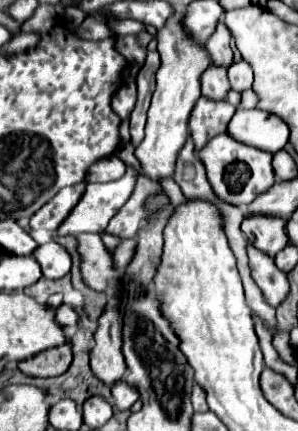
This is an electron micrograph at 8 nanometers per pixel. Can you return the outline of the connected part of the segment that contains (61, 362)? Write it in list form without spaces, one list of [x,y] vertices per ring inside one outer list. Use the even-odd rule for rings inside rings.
[[[57,346],[57,350],[43,350],[41,354],[21,360],[19,370],[27,376],[59,376],[69,368],[71,346]]]

